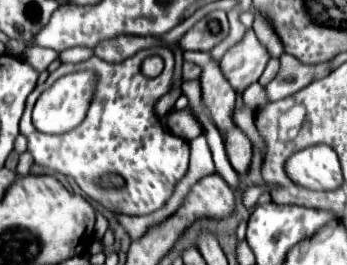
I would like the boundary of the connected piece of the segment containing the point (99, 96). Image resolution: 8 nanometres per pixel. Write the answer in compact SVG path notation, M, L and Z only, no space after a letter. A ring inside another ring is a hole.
M148 48L140 50L132 58L120 64L108 64L96 56L80 64L64 64L56 72L48 76L48 80L34 88L34 92L26 100L26 110L20 120L20 132L28 138L28 152L34 156L36 164L62 172L76 180L76 184L96 202L106 206L116 214L140 216L150 214L166 204L176 182L188 170L190 146L186 140L164 132L160 120L154 114L154 102L164 96L172 86L174 72L174 56L168 48ZM158 54L164 60L164 70L156 78L146 78L140 72L142 60ZM78 70L94 70L96 72L96 88L92 96L92 104L84 122L76 130L64 134L42 134L32 124L32 108L38 96L50 88L60 76L78 72ZM106 174L120 174L126 180L126 186L120 188L104 188L98 184L98 178Z

